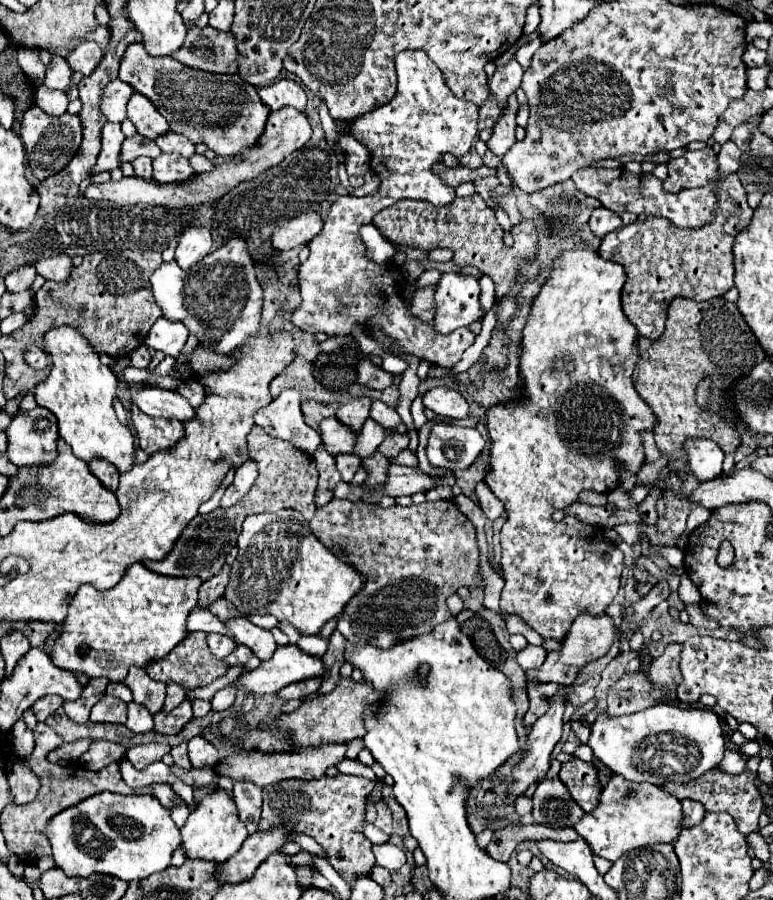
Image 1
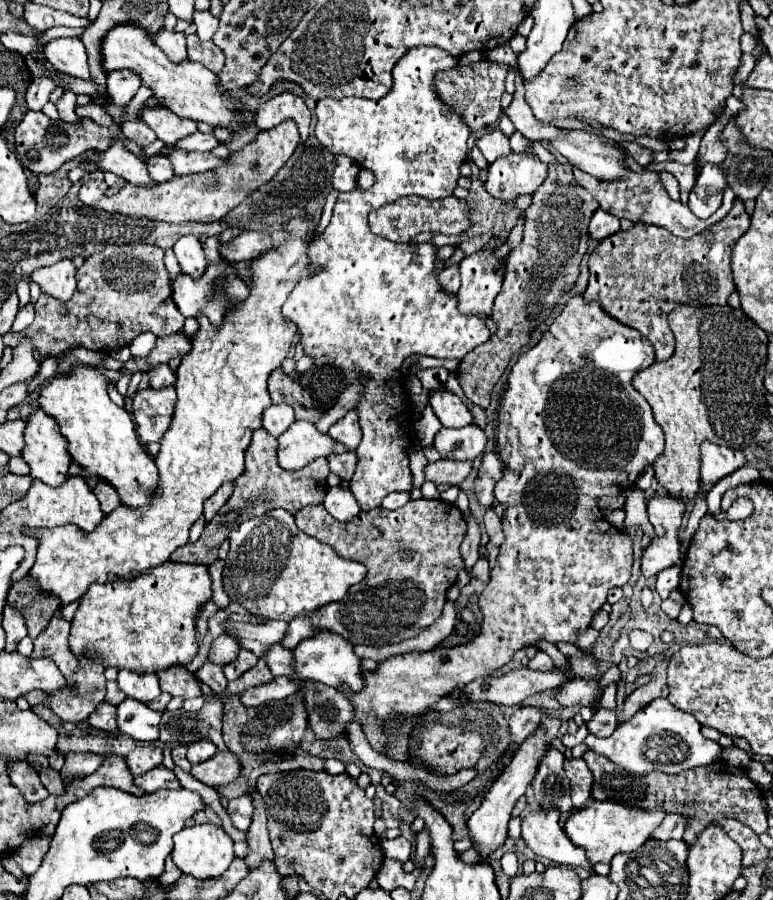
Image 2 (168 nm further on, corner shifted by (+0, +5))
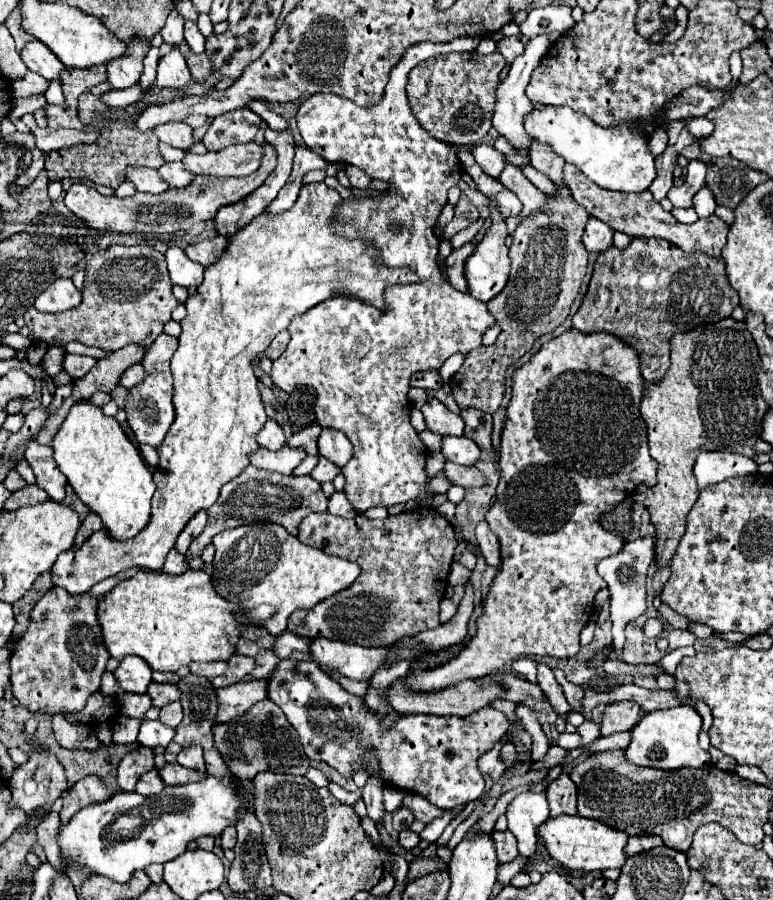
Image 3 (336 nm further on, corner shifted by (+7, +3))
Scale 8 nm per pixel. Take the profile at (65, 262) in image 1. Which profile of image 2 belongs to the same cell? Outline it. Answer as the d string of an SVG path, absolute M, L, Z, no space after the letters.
M62 259L50 267L34 271L32 281L40 285L44 295L50 295L58 301L68 301L76 291L76 267L70 259Z

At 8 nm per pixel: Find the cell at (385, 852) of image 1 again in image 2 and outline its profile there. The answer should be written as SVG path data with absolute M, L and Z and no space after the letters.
M400 835L396 839L388 839L388 841L382 841L382 851L384 851L384 857L388 859L396 859L396 861L408 861L410 859L410 853L412 853L412 843L408 837Z

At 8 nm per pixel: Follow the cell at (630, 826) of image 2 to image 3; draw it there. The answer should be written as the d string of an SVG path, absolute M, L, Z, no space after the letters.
M559 815L555 819L547 819L537 831L549 855L559 861L561 865L569 869L581 869L581 871L603 871L603 869L621 869L625 863L625 845L629 841L627 833L621 833L621 829L611 829L609 825L603 825L601 821L579 817L579 815Z

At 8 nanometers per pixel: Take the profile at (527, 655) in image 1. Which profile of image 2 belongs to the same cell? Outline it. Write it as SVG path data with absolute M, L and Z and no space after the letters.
M538 651L538 653L536 653L536 657L534 657L534 659L530 659L528 667L530 667L530 669L534 669L534 671L552 671L552 669L554 669L554 663L552 663L552 659L550 659L546 653Z

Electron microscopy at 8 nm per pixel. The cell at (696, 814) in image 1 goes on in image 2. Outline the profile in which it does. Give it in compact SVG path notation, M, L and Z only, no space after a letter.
M666 815L662 819L662 823L654 829L654 833L650 835L652 839L658 841L670 841L670 839L682 839L682 831L686 827L686 819L682 819L682 815Z

